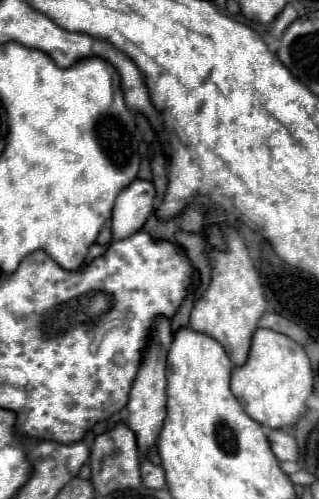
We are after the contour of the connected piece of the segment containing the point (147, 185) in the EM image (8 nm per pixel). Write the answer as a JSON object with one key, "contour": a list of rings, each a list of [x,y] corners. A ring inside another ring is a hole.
{"contour":[[[136,179],[116,199],[112,213],[112,235],[114,241],[126,239],[140,231],[146,219],[152,215],[156,191],[150,181]]]}

